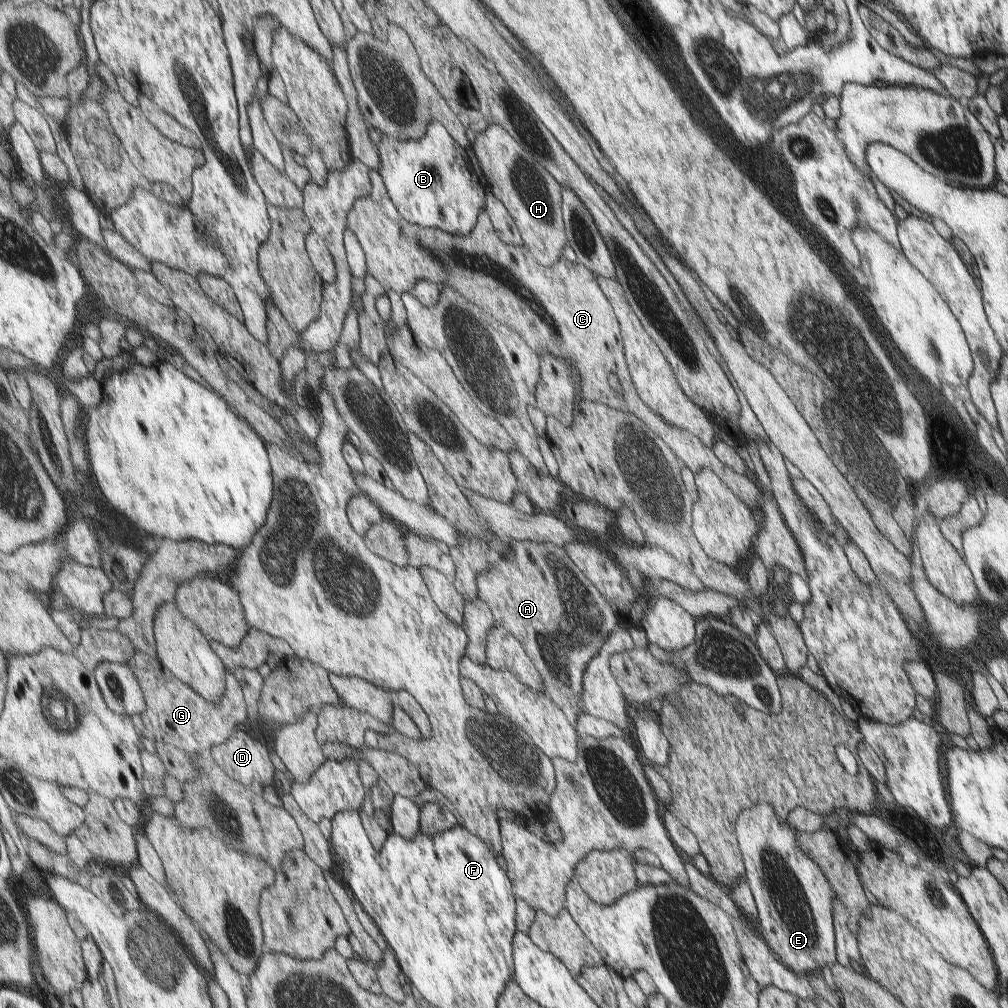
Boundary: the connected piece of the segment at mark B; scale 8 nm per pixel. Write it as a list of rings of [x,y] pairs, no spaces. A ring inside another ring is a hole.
[[[433,121],[427,134],[419,140],[399,141],[383,134],[379,144],[380,167],[377,169],[391,195],[397,213],[401,213],[412,225],[439,229],[452,235],[469,236],[477,226],[483,206],[486,206],[486,188],[479,182],[479,176],[471,168],[469,182],[469,152],[453,138],[451,131],[444,125]]]

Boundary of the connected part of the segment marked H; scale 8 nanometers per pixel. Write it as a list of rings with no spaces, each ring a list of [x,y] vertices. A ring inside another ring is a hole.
[[[491,125],[479,133],[472,146],[478,156],[489,190],[513,215],[524,245],[543,266],[561,261],[568,244],[567,227],[562,209],[562,184],[508,130]]]

